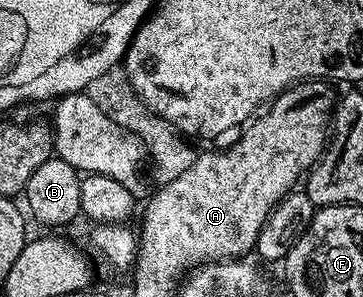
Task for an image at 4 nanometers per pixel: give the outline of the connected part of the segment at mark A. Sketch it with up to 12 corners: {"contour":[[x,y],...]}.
{"contour":[[310,82],[147,201],[171,269],[258,246],[316,168],[335,101]]}

